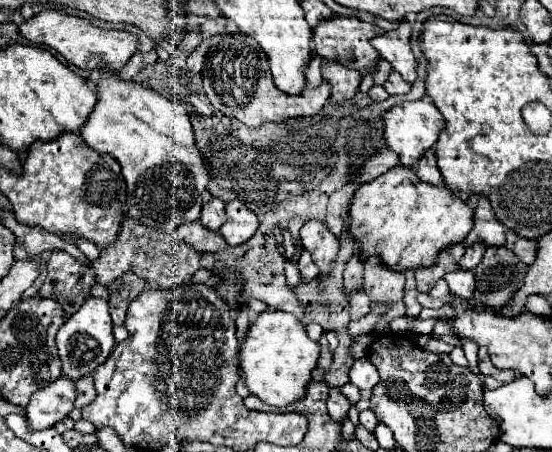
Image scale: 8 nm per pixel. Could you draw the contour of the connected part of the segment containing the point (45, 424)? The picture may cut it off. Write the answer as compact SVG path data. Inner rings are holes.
M59 378L51 386L35 392L27 404L27 422L35 430L45 430L67 418L75 408L75 382Z

